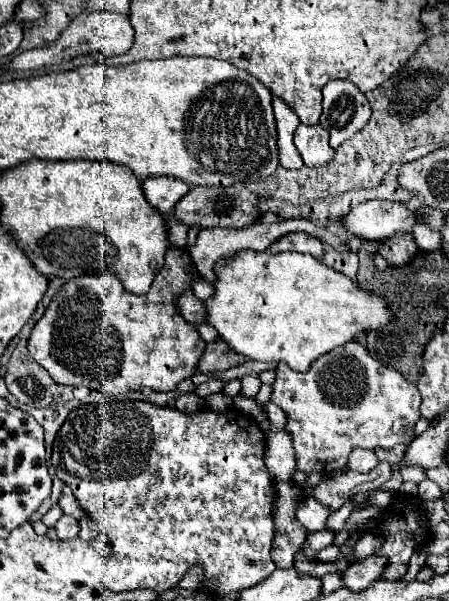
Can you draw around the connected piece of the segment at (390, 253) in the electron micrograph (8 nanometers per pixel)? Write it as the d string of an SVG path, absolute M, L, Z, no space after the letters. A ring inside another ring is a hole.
M401 234L401 236L385 240L385 246L381 246L379 254L389 258L389 262L393 262L395 266L401 266L401 264L407 264L415 256L417 250L419 248L417 248L415 240L411 236L407 238L407 234Z

